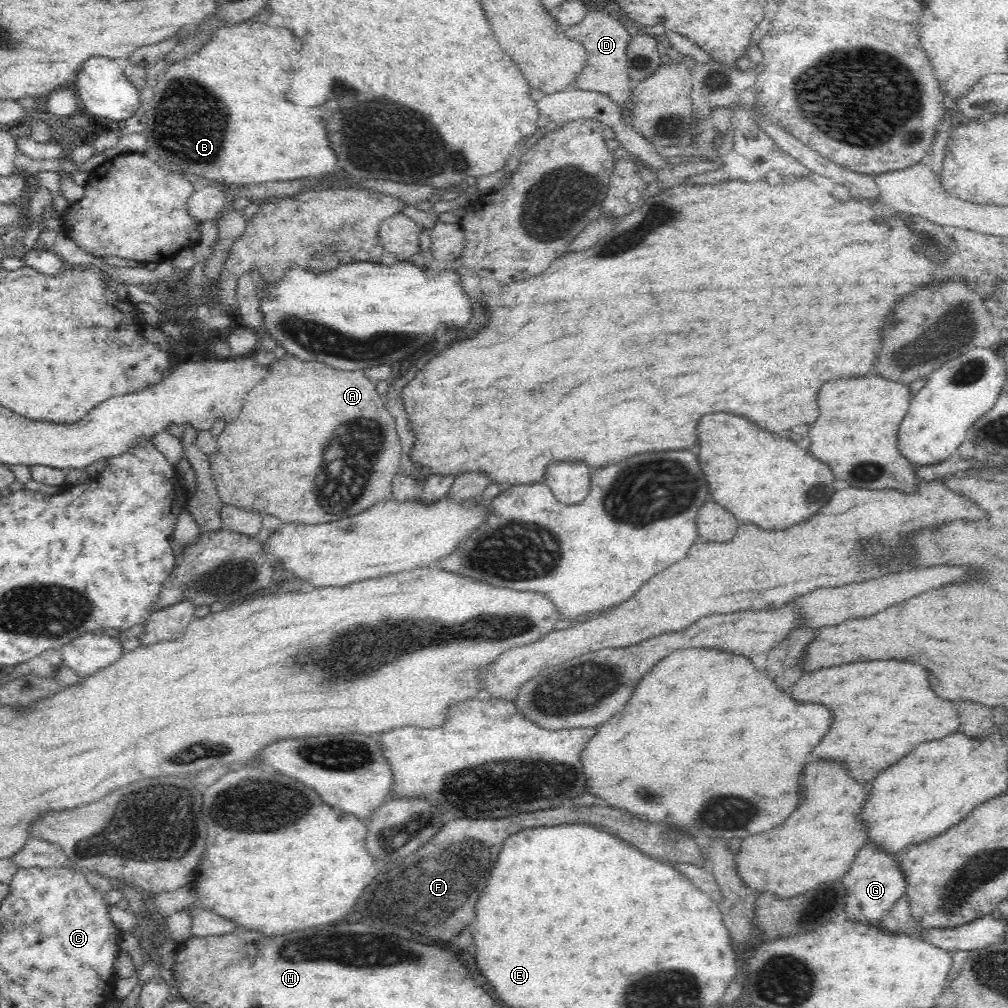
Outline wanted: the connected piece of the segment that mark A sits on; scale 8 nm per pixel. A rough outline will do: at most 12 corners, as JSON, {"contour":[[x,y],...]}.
{"contour":[[287,352],[208,455],[222,504],[322,524],[392,497],[362,370]]}

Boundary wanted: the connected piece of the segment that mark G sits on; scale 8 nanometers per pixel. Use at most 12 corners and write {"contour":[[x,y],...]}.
{"contour":[[872,843],[840,880],[847,919],[878,927],[906,893],[895,855]]}

